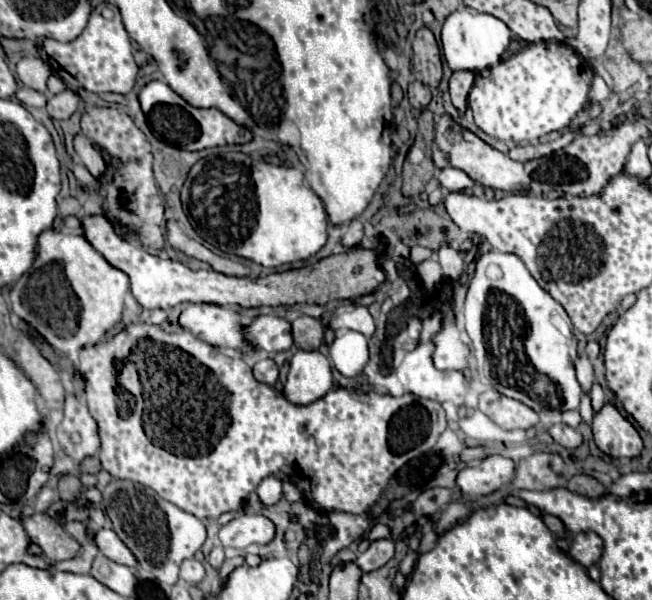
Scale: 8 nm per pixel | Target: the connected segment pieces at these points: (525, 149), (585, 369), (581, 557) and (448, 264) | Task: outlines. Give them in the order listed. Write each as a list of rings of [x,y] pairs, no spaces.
[[[538,143],[538,145],[514,145],[508,155],[514,161],[530,161],[530,159],[538,159],[538,157],[546,155],[548,151],[552,151],[552,145],[542,145],[542,143]]]
[[[580,355],[576,361],[576,379],[582,387],[582,393],[590,393],[590,387],[594,383],[594,371],[592,371],[592,363],[586,355]]]
[[[584,531],[584,533],[578,533],[572,537],[570,541],[570,549],[568,549],[568,555],[578,561],[580,565],[584,567],[590,567],[594,563],[600,561],[602,557],[602,539],[592,533],[592,531]]]
[[[450,245],[440,247],[438,251],[438,261],[442,265],[442,271],[448,279],[452,279],[454,283],[458,283],[460,275],[464,273],[464,255],[456,249],[452,249]]]

